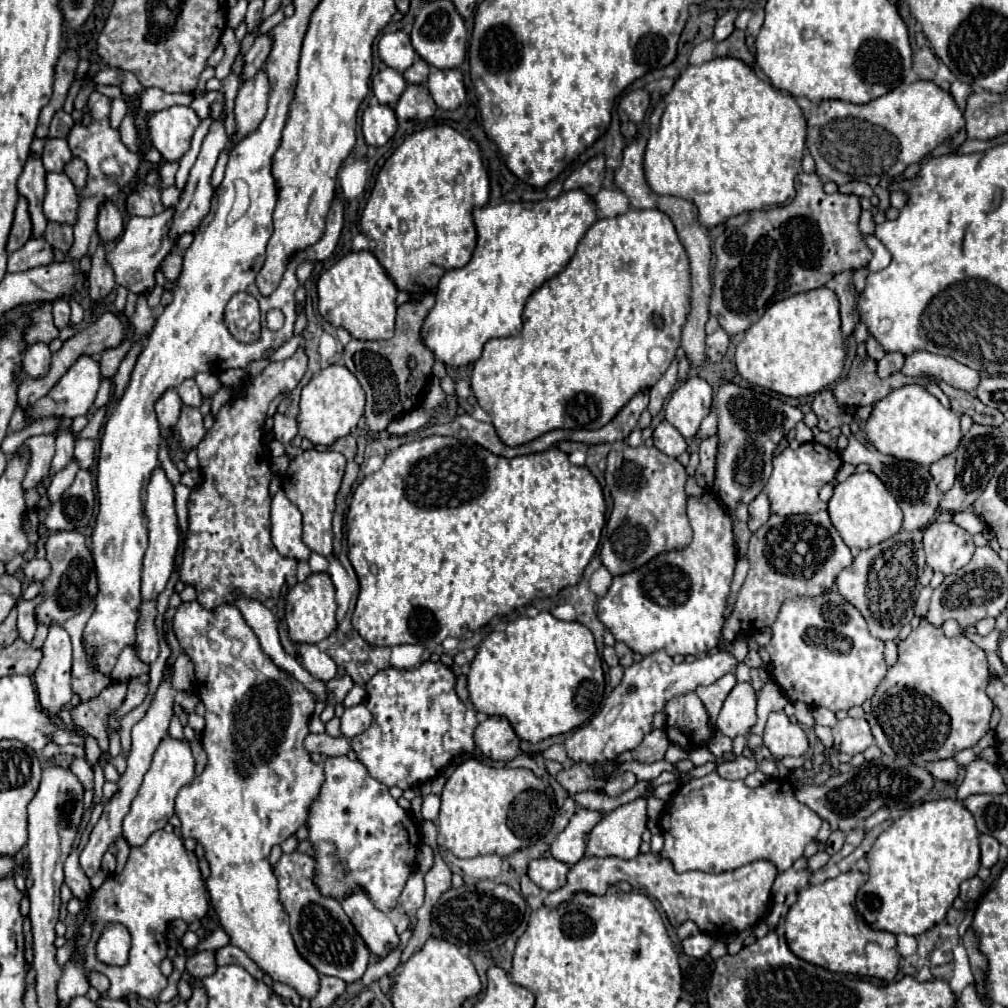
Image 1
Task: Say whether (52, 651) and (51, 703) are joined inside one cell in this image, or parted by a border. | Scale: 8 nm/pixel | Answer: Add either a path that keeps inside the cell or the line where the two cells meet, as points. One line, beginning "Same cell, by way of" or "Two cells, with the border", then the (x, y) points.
Same cell, by way of (48, 702)

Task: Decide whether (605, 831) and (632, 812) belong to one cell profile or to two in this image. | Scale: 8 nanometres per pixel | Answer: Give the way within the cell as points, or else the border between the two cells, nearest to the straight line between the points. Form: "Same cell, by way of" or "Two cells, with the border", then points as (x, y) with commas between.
Same cell, by way of (618, 820)

